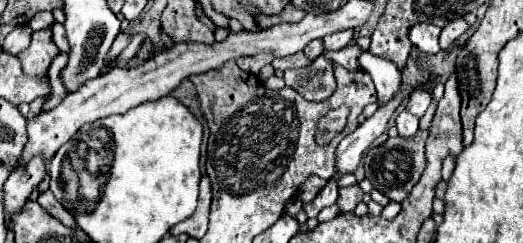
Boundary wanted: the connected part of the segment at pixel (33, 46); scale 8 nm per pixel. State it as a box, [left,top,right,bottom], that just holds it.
[17,27,57,75]

